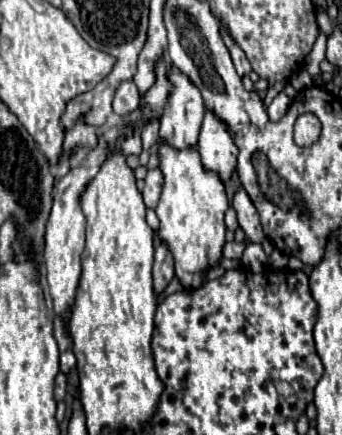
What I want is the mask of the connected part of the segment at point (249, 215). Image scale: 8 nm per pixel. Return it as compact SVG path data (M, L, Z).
M239 187L239 191L233 197L233 209L237 211L239 217L239 225L243 227L247 239L251 243L261 243L263 241L263 229L261 229L261 221L259 221L259 213L255 209L255 205L251 203L247 191L243 187Z

